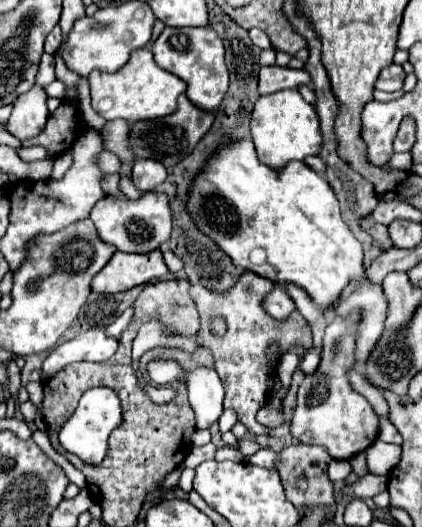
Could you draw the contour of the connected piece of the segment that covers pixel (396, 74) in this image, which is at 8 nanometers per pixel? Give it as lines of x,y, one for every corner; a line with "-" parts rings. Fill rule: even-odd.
392,63
392,65
388,65
386,69
380,71
380,75
378,75
378,79
376,79
376,89
380,89
380,91
390,91
390,93
400,91
404,77
406,77
404,69
402,69
400,65

